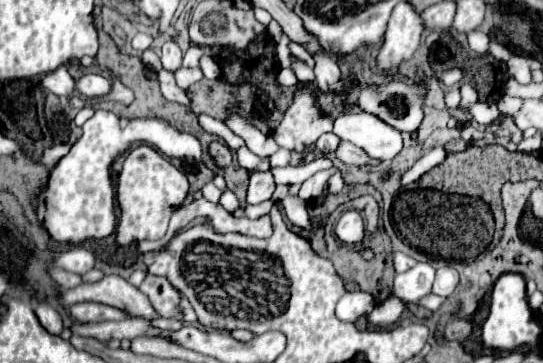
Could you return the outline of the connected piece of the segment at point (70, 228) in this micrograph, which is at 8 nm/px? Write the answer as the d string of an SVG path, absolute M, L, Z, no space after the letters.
M94 111L94 115L82 125L80 139L70 147L70 151L50 169L46 185L36 193L36 215L42 227L48 231L48 235L58 243L70 243L78 245L86 239L104 239L110 237L116 231L116 213L114 213L114 185L112 185L112 163L118 155L130 151L136 145L150 145L160 147L160 153L166 157L178 157L181 160L200 161L202 147L200 141L190 133L180 133L172 129L170 125L164 125L164 121L156 119L132 119L124 129L120 127L120 119L112 111Z

